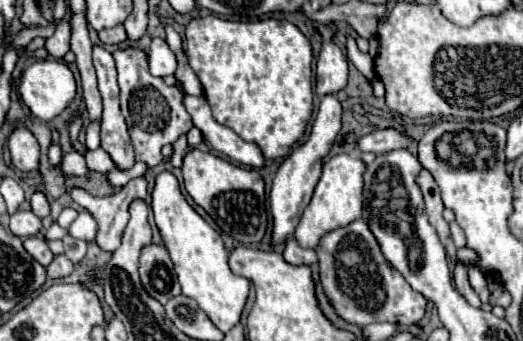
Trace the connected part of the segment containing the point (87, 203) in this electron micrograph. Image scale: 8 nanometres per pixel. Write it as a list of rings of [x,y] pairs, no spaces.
[[[143,177],[133,179],[119,193],[103,199],[89,195],[81,187],[71,187],[69,193],[75,203],[85,207],[95,217],[99,225],[95,241],[101,247],[101,251],[113,253],[121,245],[121,235],[129,221],[129,205],[137,199],[147,197],[147,183],[143,181]]]

